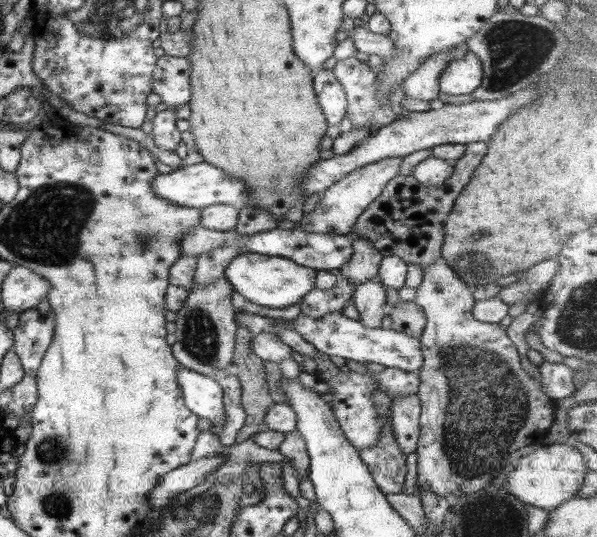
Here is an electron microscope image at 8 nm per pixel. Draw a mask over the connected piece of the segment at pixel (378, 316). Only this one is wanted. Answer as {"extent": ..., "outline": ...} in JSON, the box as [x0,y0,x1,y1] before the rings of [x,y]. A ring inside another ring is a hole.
{"extent":[354,278,387,328],"outline":[[[379,278],[373,280],[366,280],[363,284],[357,286],[354,290],[354,306],[356,306],[358,313],[360,313],[359,322],[367,328],[381,328],[382,317],[387,314],[386,305],[386,290],[381,284]]]}

